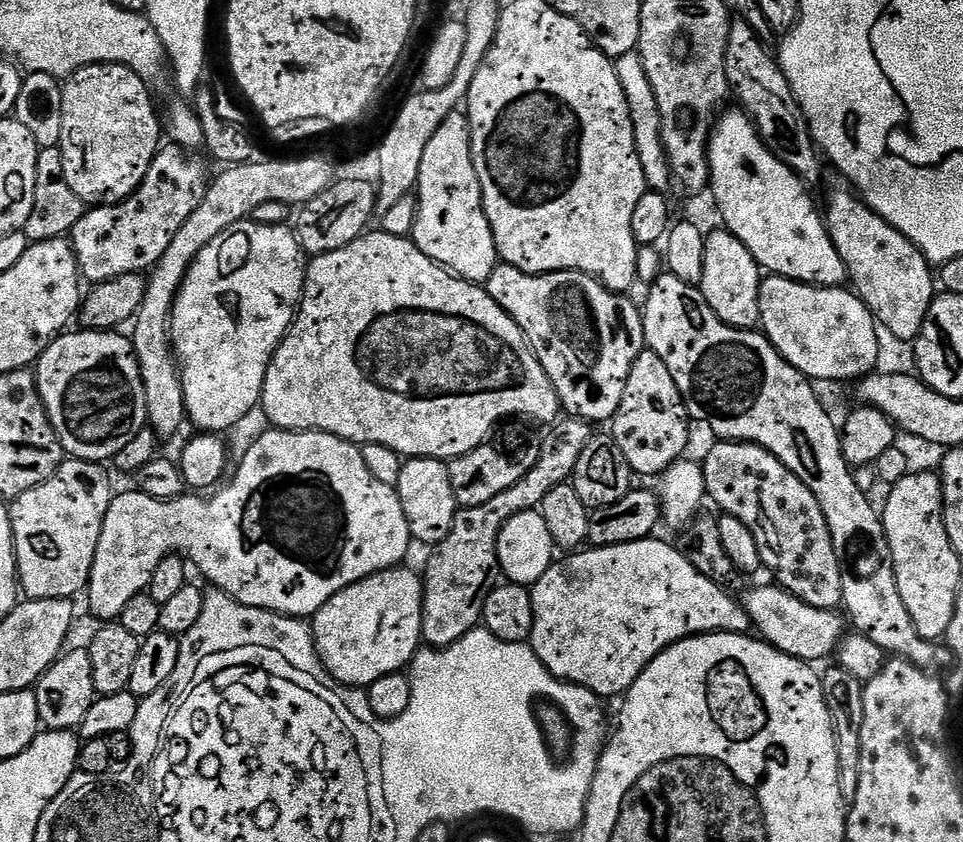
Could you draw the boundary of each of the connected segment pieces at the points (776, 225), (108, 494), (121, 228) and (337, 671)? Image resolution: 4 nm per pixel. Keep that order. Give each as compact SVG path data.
M725 111L716 121L708 140L708 169L710 170L710 193L716 199L716 208L724 219L723 227L734 233L738 242L750 250L765 273L797 280L800 284L814 284L817 288L838 288L849 279L846 266L839 257L831 240L821 209L812 201L809 185L783 164L762 142L756 125L747 112Z
M65 459L49 480L11 501L20 587L27 599L67 600L75 597L75 592L83 593L87 589L94 554L98 550L98 538L102 534L102 522L114 495L107 474L100 468L103 467L91 460Z
M175 146L161 147L156 153L154 162L150 162L150 170L134 194L130 194L119 204L102 204L92 206L85 211L83 218L74 226L70 234L72 249L76 252L76 261L80 264L80 275L85 281L92 280L93 285L118 278L122 274L138 272L147 273L153 269L170 246L178 230L202 202L208 190L210 173L204 169L200 160L189 154L185 149Z
M408 566L387 568L373 576L367 576L357 584L346 586L334 598L326 602L311 617L310 627L316 641L316 655L330 675L345 686L367 686L386 678L386 674L404 672L411 665L422 644L422 606L424 605L424 581L408 569Z

